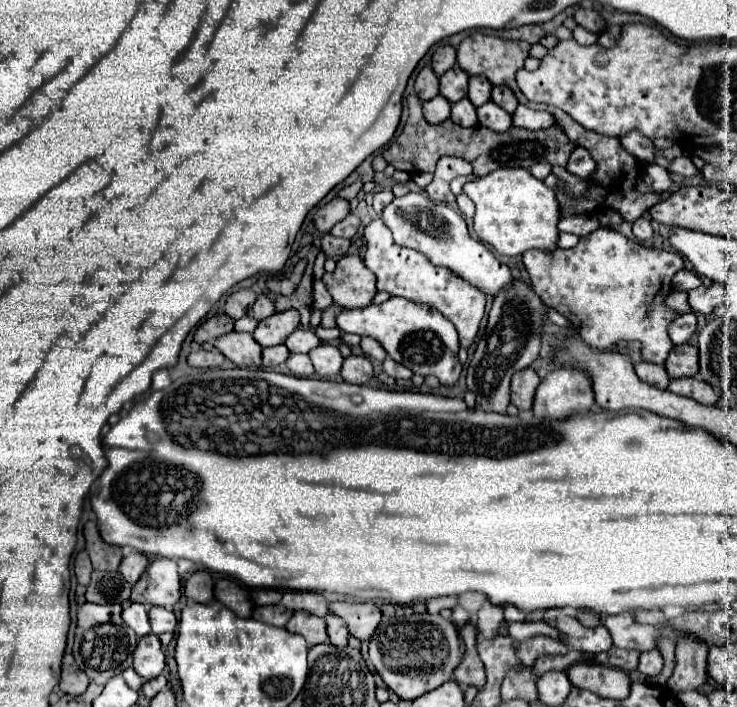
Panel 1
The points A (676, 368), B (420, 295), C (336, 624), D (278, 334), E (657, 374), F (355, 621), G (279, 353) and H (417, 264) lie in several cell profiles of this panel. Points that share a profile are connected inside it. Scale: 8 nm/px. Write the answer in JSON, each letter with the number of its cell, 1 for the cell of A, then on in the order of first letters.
{"A":1,"B":2,"C":3,"D":4,"E":5,"F":6,"G":7,"H":2}

